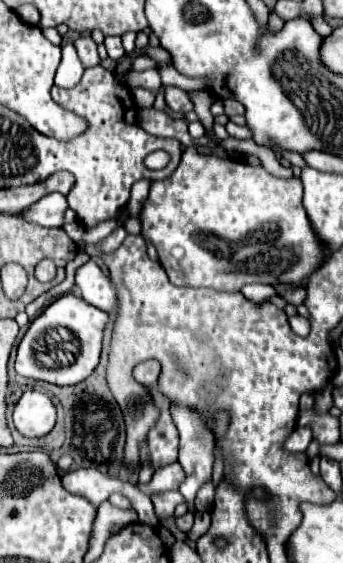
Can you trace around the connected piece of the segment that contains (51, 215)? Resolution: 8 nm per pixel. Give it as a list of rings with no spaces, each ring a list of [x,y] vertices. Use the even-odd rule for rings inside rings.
[[[49,193],[41,197],[41,201],[29,205],[29,209],[23,209],[21,217],[41,227],[61,227],[65,209],[67,209],[67,199],[61,193]]]

